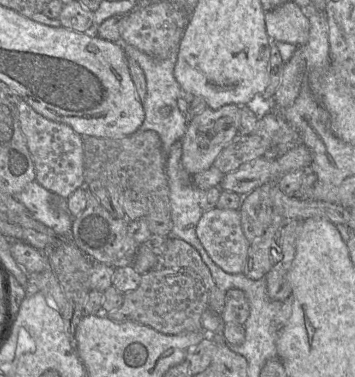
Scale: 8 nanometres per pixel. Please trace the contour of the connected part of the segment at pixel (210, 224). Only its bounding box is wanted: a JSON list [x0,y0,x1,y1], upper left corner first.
[196,207,250,272]

